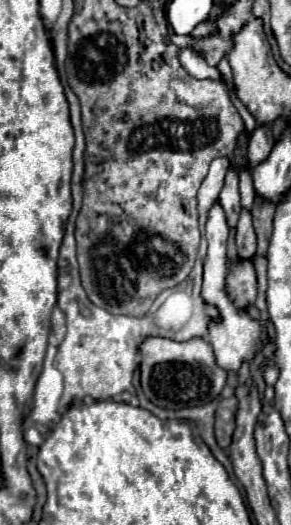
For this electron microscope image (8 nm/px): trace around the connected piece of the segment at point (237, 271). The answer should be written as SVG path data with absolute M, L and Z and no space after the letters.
M241 259L235 267L229 267L227 291L237 307L247 307L247 303L255 301L257 277L255 277L255 267L251 261Z

